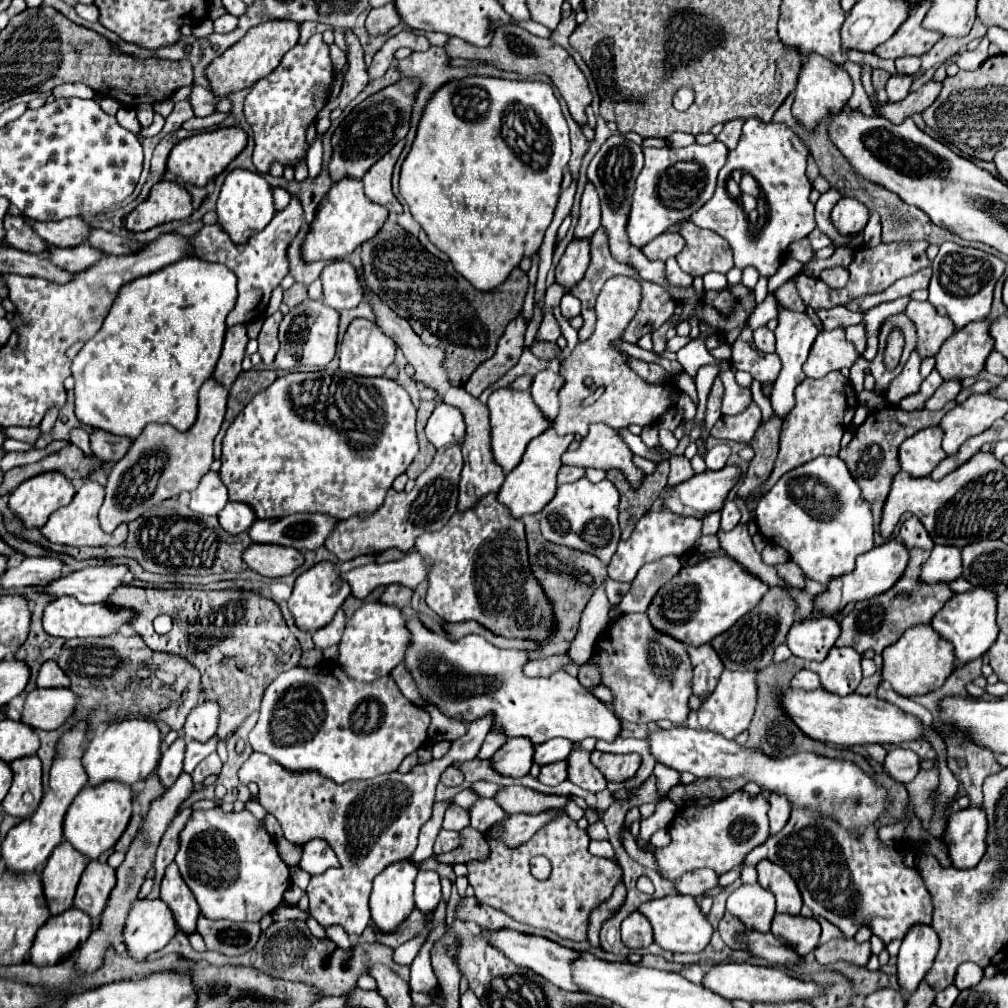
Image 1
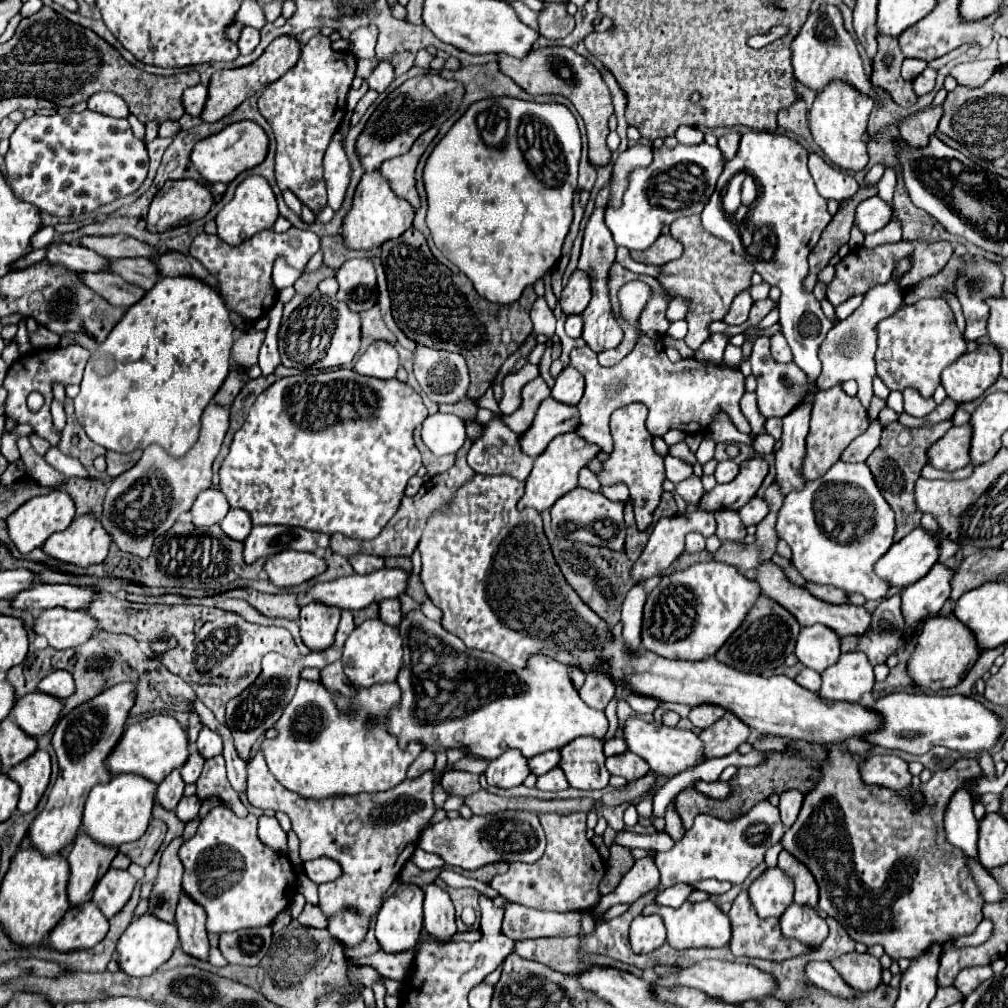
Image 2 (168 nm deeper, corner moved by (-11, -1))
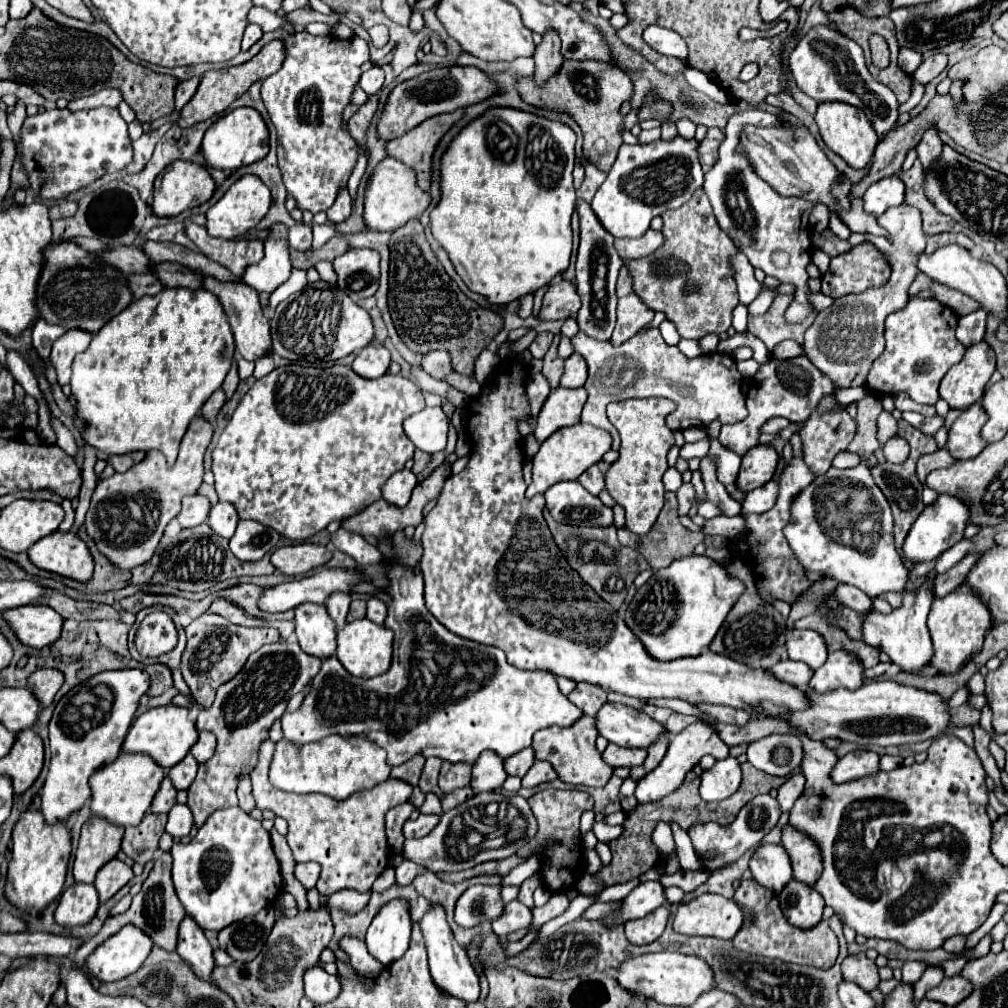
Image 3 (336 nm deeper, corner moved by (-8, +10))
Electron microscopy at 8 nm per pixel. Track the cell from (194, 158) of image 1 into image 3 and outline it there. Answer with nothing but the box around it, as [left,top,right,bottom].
[202,107,268,171]

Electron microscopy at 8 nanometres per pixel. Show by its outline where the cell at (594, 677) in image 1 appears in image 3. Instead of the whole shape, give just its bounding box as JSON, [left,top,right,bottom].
[568,683,606,715]

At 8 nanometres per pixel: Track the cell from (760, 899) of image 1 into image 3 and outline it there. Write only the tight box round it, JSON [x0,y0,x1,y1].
[750,845,792,895]

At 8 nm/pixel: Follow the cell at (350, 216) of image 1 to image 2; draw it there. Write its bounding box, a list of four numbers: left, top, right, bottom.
[343,170,415,250]

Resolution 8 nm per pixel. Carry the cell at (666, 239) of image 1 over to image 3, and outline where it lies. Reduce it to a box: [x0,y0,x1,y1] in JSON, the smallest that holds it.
[614,229,664,259]

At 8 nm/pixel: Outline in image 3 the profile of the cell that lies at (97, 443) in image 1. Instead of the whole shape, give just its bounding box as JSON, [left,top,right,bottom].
[108,451,144,471]

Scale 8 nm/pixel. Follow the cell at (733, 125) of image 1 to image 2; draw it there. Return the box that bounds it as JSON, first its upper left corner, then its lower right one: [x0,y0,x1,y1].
[717,132,741,162]

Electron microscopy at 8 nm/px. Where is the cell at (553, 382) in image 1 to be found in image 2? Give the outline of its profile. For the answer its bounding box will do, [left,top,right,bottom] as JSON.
[551,366,585,404]

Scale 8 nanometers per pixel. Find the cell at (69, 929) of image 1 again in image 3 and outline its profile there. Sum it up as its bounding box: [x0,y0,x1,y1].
[54,885,98,927]

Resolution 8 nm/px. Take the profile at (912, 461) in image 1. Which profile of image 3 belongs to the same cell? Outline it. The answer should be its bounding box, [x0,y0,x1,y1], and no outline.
[948,403,986,461]

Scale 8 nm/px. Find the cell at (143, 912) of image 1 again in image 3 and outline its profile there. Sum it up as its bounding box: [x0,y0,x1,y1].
[86,923,154,981]

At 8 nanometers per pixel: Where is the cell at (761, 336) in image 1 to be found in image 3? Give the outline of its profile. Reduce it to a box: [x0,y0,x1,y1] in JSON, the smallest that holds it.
[772,341,802,359]

